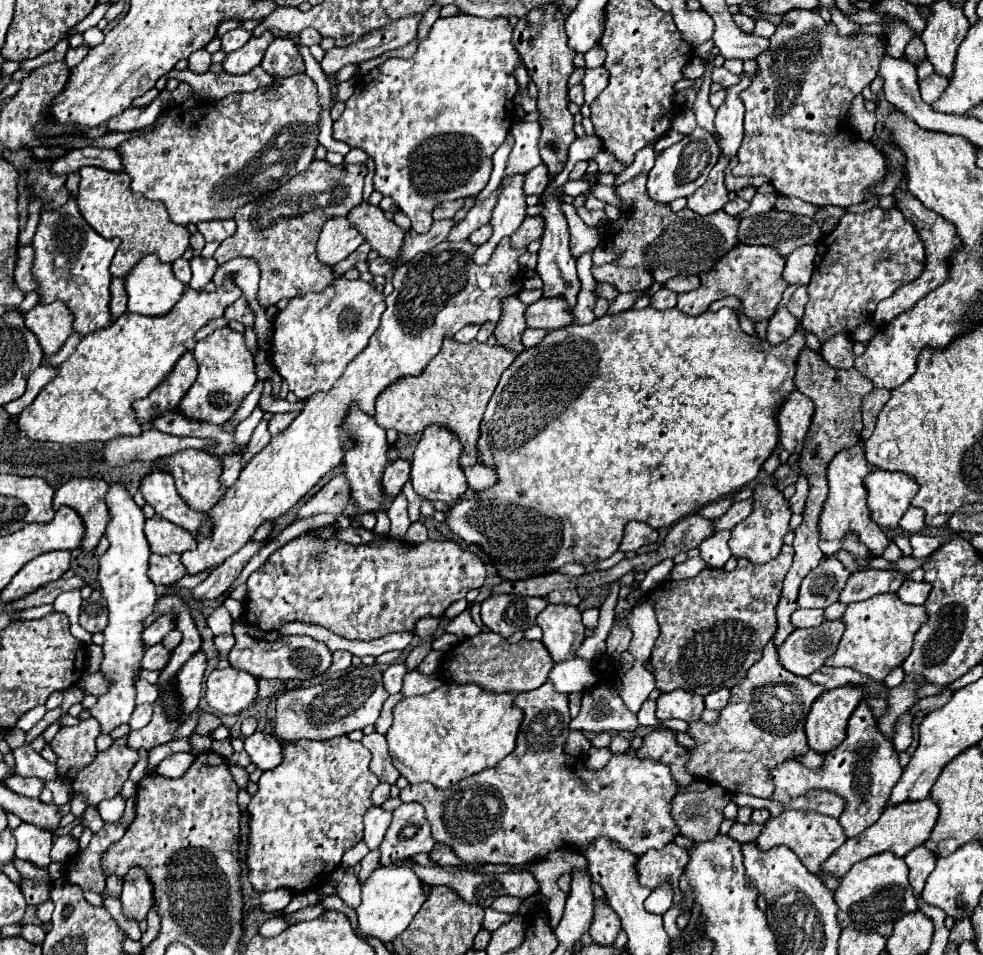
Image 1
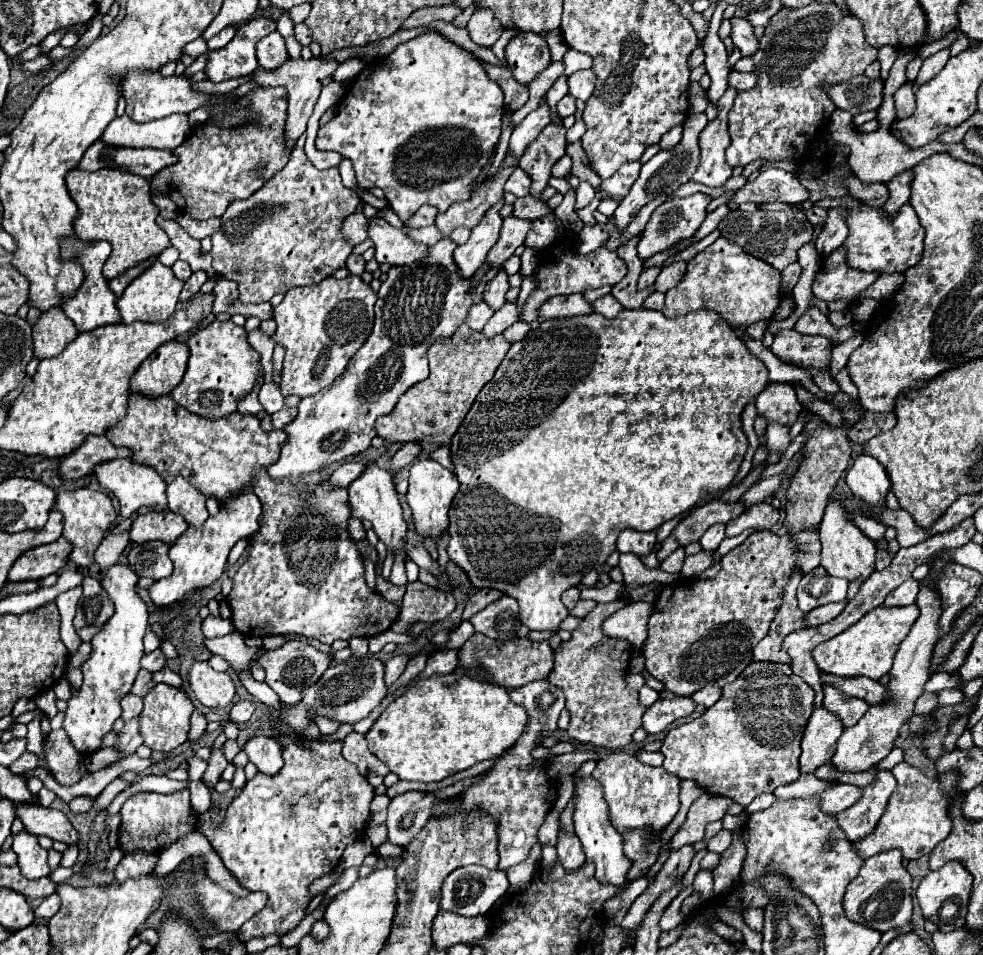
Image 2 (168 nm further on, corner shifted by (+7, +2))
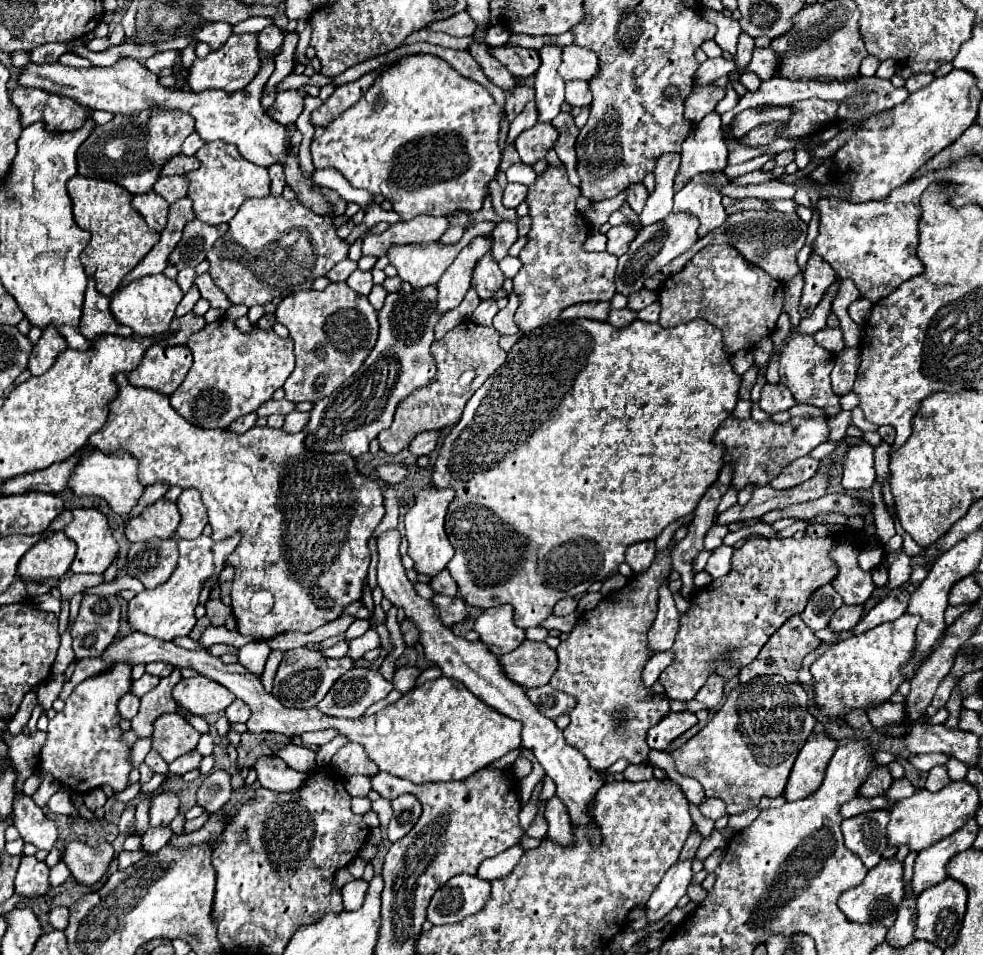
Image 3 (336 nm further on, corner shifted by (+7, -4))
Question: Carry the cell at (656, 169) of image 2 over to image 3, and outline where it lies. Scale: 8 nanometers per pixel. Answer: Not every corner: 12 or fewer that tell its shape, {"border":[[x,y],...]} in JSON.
{"border":[[625,224],[607,232],[607,252],[623,256],[635,232]]}

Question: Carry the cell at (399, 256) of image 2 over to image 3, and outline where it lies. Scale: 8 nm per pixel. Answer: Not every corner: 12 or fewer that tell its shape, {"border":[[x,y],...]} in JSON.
{"border":[[493,222],[467,228],[457,244],[393,246],[387,258],[413,288],[437,284],[455,256]]}

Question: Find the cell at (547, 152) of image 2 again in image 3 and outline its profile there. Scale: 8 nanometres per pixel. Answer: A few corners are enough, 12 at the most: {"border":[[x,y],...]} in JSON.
{"border":[[537,122],[517,136],[521,162],[545,158],[557,140],[549,122]]}

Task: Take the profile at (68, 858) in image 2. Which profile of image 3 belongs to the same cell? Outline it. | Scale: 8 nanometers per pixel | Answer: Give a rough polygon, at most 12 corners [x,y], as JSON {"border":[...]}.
{"border":[[65,862],[51,868],[51,886],[61,886],[69,878]]}

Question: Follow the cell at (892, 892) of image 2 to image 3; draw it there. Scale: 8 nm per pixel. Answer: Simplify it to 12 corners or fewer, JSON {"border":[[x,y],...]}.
{"border":[[887,858],[837,904],[851,922],[889,928],[905,894],[903,862]]}

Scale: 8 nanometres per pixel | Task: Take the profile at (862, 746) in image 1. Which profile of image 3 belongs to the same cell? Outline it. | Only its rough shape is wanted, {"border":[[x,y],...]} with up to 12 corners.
{"border":[[889,812],[843,820],[845,846],[867,870],[897,848],[887,842]]}

